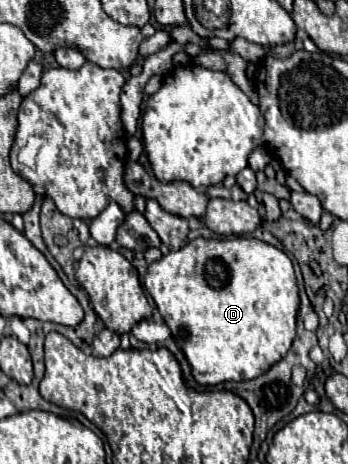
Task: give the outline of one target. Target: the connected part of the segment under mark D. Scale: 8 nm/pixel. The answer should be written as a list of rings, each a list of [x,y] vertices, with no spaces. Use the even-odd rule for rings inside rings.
[[[198,237],[174,253],[164,255],[148,267],[144,285],[152,295],[172,337],[184,351],[198,385],[218,385],[224,381],[248,381],[266,373],[290,349],[296,335],[298,285],[290,257],[254,237],[204,239]],[[220,265],[220,277],[208,275],[210,267]]]

